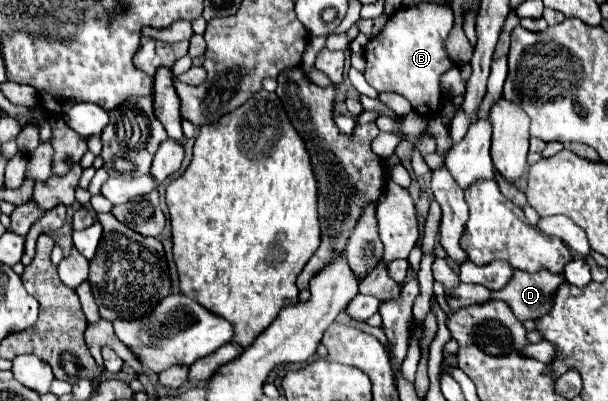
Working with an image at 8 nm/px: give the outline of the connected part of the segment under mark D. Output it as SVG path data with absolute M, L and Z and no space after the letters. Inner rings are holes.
M545 268L535 274L515 270L509 284L503 290L493 292L493 298L507 302L521 322L535 320L551 310L555 292L563 282L563 274L553 274Z

